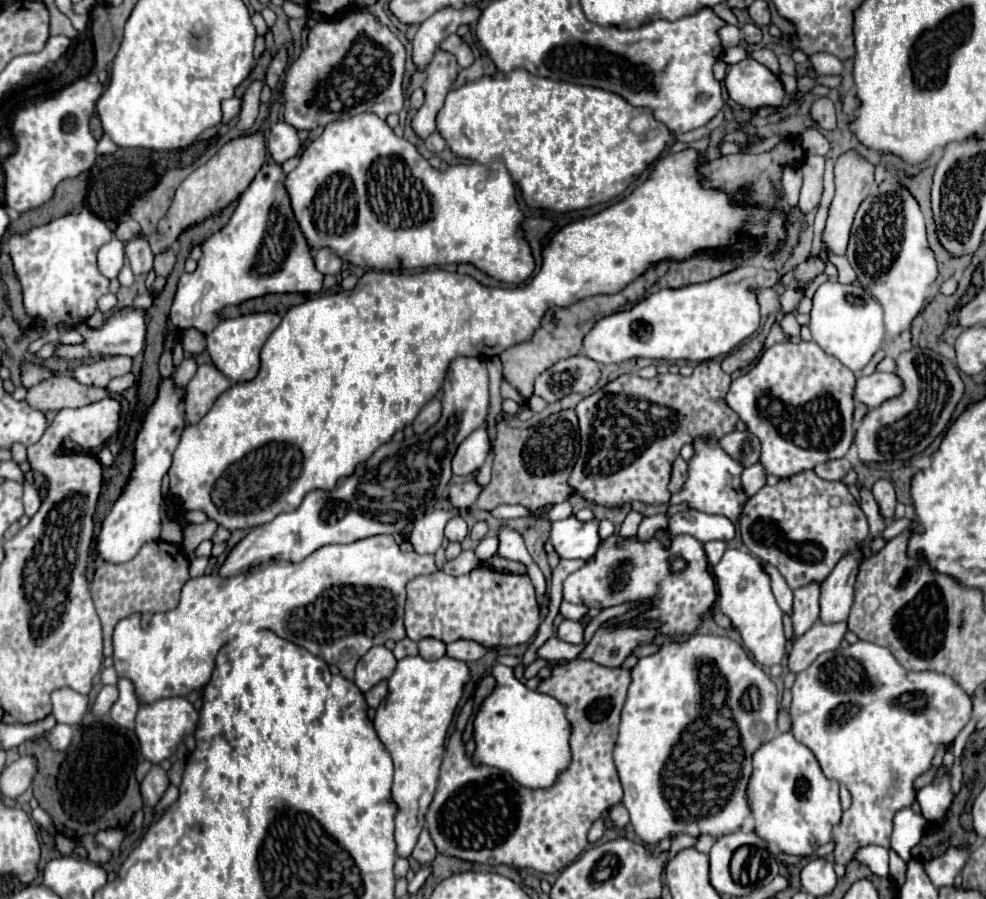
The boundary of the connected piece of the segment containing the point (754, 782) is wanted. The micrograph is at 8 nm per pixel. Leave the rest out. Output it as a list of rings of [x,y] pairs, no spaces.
[[[784,732],[768,742],[764,742],[752,756],[752,776],[746,788],[748,806],[756,820],[754,832],[768,844],[768,850],[773,853],[784,852],[790,856],[810,856],[818,846],[828,844],[832,840],[832,828],[840,824],[842,806],[838,796],[838,782],[828,780],[812,754],[810,748],[800,744],[792,732]]]

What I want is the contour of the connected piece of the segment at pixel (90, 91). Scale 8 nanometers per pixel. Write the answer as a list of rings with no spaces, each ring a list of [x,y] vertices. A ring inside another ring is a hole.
[[[86,78],[76,80],[74,84],[66,86],[64,90],[58,92],[58,96],[48,98],[44,102],[40,102],[38,106],[32,104],[24,110],[20,110],[14,118],[14,126],[12,126],[12,134],[16,138],[16,152],[12,156],[6,158],[4,162],[4,174],[6,174],[6,206],[18,210],[18,212],[26,212],[26,210],[34,210],[38,206],[42,206],[44,202],[48,202],[54,196],[54,188],[70,176],[78,176],[86,170],[92,168],[94,160],[96,160],[96,138],[90,132],[90,116],[94,112],[96,100],[102,94],[102,84],[96,82],[88,82]]]

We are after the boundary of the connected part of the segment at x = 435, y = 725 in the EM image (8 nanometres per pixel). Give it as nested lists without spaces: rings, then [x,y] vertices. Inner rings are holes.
[[[408,656],[398,660],[398,666],[388,680],[390,694],[376,708],[374,728],[394,760],[392,798],[398,804],[394,832],[398,856],[408,858],[418,842],[420,830],[424,826],[424,816],[434,796],[440,762],[444,758],[444,738],[466,682],[466,662],[448,656],[432,662],[422,660],[420,656]]]

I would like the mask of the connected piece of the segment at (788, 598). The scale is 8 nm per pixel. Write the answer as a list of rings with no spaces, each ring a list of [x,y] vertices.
[[[764,564],[766,572],[770,572],[770,578],[772,578],[772,590],[774,590],[774,596],[776,596],[776,602],[778,606],[782,608],[784,614],[792,616],[792,590],[790,586],[786,584],[786,580],[780,576],[780,572],[770,566],[770,564]]]

